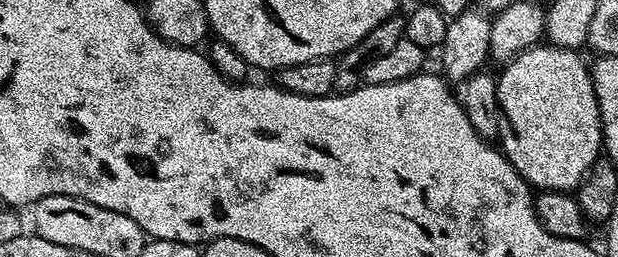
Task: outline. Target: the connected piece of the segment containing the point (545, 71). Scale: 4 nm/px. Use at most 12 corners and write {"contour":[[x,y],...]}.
{"contour":[[538,45],[497,75],[499,147],[572,192],[602,154],[593,77]]}

